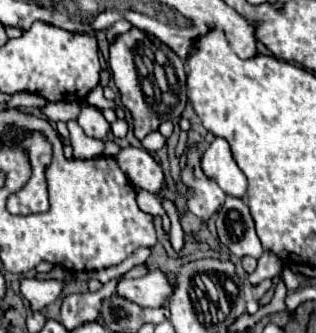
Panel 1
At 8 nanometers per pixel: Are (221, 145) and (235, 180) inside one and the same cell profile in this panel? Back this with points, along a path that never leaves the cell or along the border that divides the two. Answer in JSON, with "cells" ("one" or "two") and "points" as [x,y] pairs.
{"cells":"one","points":[[225,164]]}

